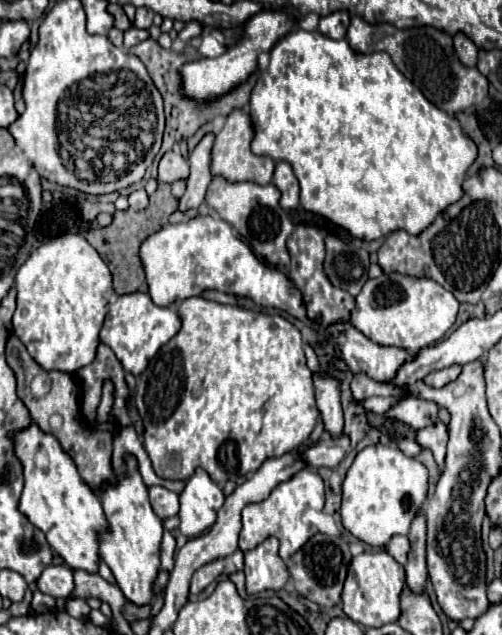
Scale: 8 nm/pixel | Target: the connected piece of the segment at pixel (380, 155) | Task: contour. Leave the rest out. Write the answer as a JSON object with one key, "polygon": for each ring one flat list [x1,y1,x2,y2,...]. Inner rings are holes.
{"polygon":[[293,30,285,34,273,48,271,48,271,62,267,70,263,70,257,78,257,84,253,86,251,92,251,118,257,128,255,140,251,144,253,154,257,156,269,156,275,162,285,160,291,164,293,174,297,176,300,186,300,206,319,214,333,224,345,228,351,236,361,238,361,240,379,240,389,236,393,230,405,230,413,236,421,234,421,230,429,228,433,224,433,218,441,214,441,210,447,210,453,202,459,202,461,196,465,194,463,182,467,176,469,166,477,160,477,146,475,142,461,130,459,122,455,116,445,114,445,110,437,108,431,104,417,86,413,86,393,64,389,54,385,52,373,52,373,54,355,54,347,40,333,40,321,32,305,32,305,30]]}

